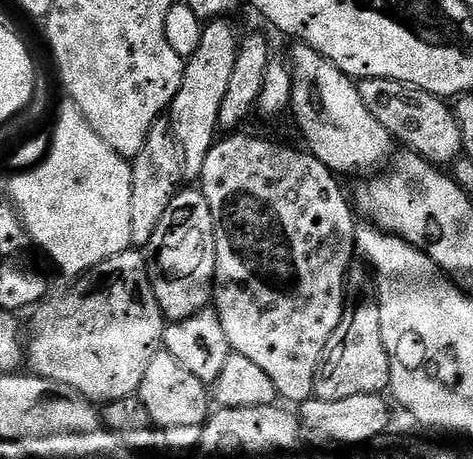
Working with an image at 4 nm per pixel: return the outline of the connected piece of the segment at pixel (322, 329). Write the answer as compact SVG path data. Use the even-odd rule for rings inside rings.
M245 132L230 133L213 143L211 152L207 152L207 164L203 164L203 172L199 179L199 188L207 196L207 204L211 204L211 216L215 220L217 237L211 302L223 324L223 330L227 332L230 351L247 356L247 360L259 364L259 368L263 368L263 372L271 376L271 384L275 384L278 395L282 399L286 398L286 403L300 404L314 397L313 385L317 365L321 363L327 340L331 340L335 328L339 328L339 320L345 311L345 278L349 274L349 267L355 262L355 210L350 199L349 202L345 199L345 194L337 183L340 182L338 175L328 170L308 149L292 150L289 146L280 146L277 142L268 142L265 138L252 138L249 134L241 133Z

